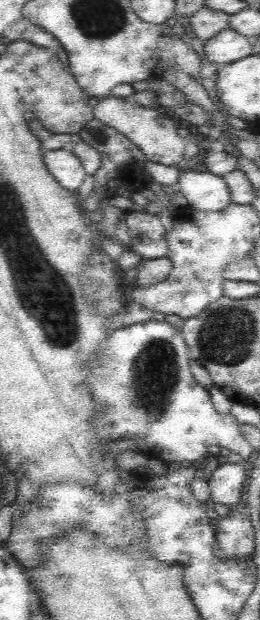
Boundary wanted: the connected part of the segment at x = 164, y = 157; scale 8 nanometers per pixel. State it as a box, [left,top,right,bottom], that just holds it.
[93,95,187,165]

